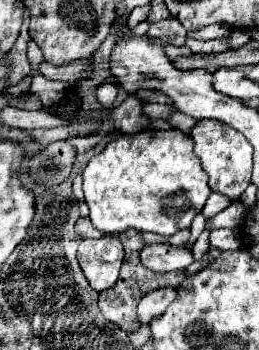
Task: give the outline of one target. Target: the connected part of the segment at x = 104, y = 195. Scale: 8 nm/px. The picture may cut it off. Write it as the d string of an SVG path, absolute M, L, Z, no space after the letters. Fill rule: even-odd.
M147 128L137 134L119 134L111 140L83 170L83 192L93 226L101 232L125 232L133 228L161 236L171 236L191 226L193 216L203 210L211 194L207 174L193 146L191 136L177 128Z

